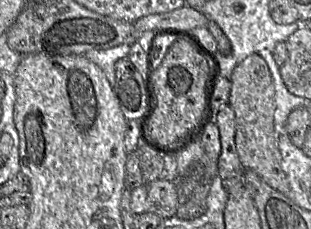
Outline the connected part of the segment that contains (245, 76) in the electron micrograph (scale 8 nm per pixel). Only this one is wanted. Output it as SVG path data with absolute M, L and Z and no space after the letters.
M259 54L249 55L234 68L230 82L228 104L235 113L235 143L243 168L254 171L269 186L289 198L290 184L282 169L282 156L274 136L276 93L267 62Z

